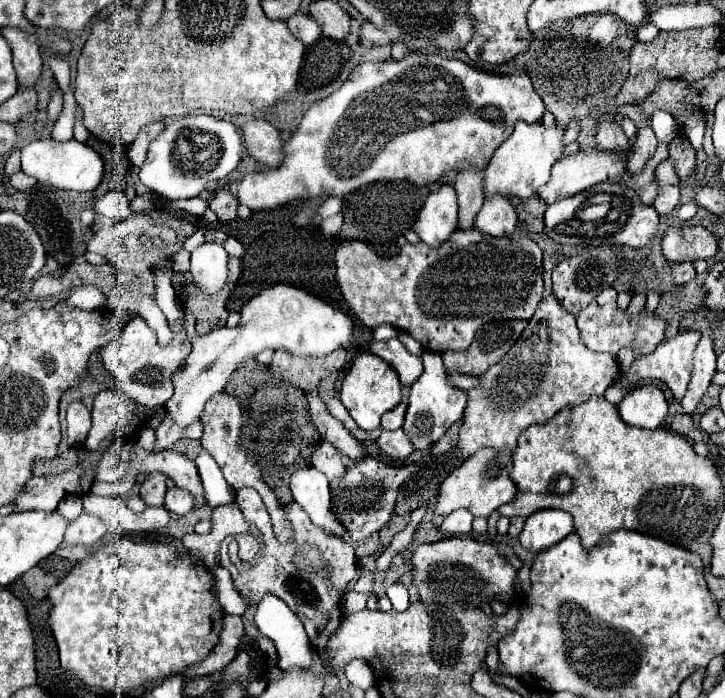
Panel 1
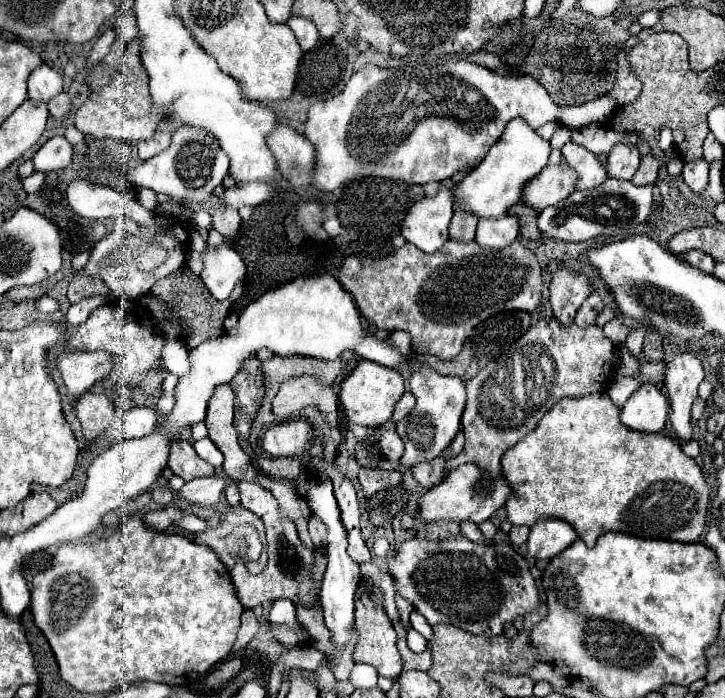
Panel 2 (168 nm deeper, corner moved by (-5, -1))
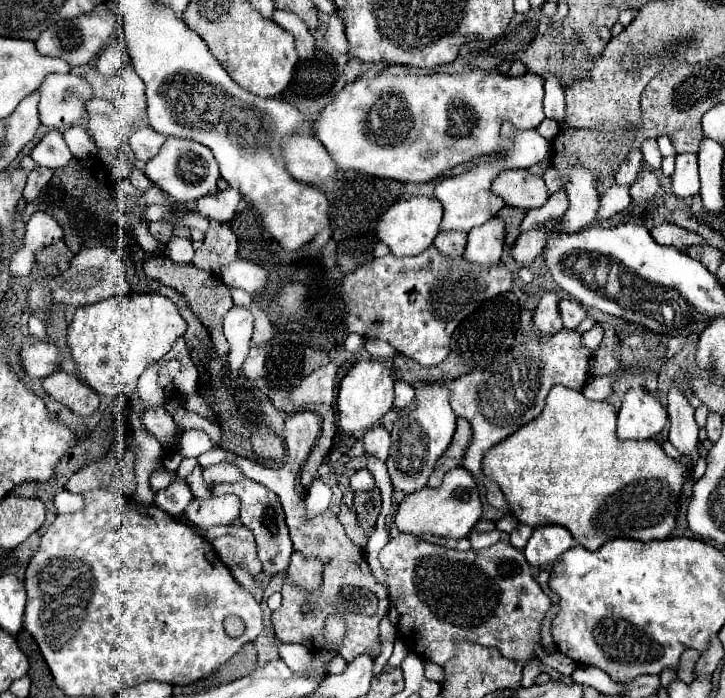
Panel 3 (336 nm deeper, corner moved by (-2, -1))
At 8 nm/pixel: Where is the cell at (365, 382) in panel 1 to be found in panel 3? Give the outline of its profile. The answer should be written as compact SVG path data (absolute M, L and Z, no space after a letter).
M358 361L352 365L348 375L340 381L336 409L338 409L338 425L342 431L350 435L360 435L366 429L374 427L382 415L392 409L394 403L394 375L380 361Z

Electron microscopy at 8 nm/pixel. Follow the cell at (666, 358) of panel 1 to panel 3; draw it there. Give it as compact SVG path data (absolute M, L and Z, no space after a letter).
M674 385L668 393L668 417L670 417L670 443L682 453L690 455L698 447L698 425L694 421L694 409L686 401L686 395Z

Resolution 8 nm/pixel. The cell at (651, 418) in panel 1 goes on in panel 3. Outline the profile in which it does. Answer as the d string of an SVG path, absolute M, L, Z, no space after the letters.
M630 389L618 411L616 435L620 439L652 439L662 431L666 421L668 413L654 395L644 389Z

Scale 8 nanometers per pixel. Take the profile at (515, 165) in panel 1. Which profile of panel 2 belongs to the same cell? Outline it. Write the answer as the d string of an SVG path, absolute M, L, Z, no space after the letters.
M513 119L503 137L489 149L487 157L459 183L453 187L453 195L461 201L463 209L475 213L477 217L501 217L507 209L523 201L523 189L527 181L535 179L549 161L551 145L535 133L523 119Z

